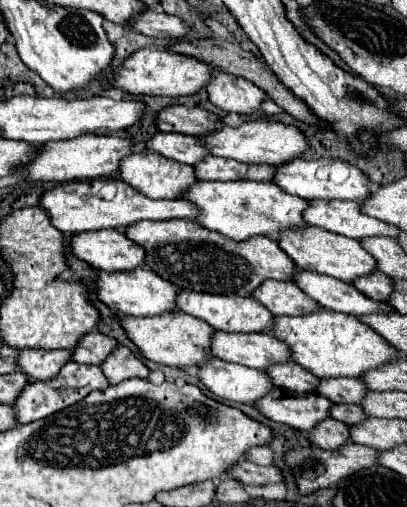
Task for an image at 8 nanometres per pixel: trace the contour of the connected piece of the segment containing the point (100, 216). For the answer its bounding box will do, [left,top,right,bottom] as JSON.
[40,179,198,235]

